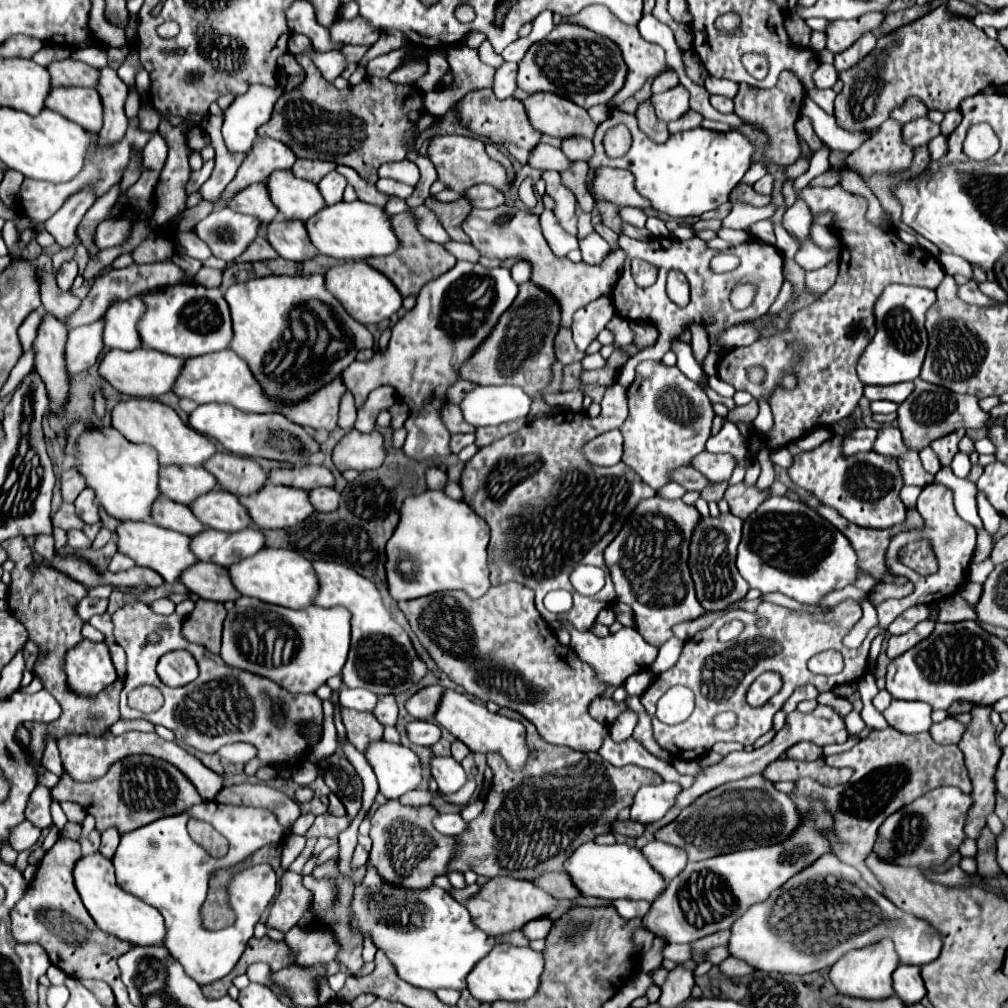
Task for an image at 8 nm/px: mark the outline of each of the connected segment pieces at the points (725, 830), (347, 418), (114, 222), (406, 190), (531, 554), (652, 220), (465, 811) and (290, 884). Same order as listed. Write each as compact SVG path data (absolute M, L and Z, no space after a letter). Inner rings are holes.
M757 773L701 795L691 807L683 809L673 823L657 831L657 839L685 849L689 853L689 861L703 861L737 849L773 845L787 839L797 825L799 815L793 801L785 793L777 791L769 779Z
M345 393L341 399L341 407L339 407L339 427L345 431L351 431L355 417L357 417L357 411L353 407L353 395Z
M111 219L99 223L95 231L95 247L97 249L107 249L121 245L131 231L131 223L127 219Z
M379 179L377 183L375 183L375 187L381 191L381 193L385 193L385 195L397 195L397 197L401 197L401 199L407 199L415 189L413 187L409 187L409 185L405 185L405 183L399 183L399 181L393 181L393 179Z
M619 383L611 385L609 389L619 389L617 393L609 393L603 397L603 411L599 417L591 419L585 413L555 413L551 417L537 419L533 425L523 427L515 435L507 435L487 447L481 447L473 459L467 461L463 477L461 477L461 489L465 493L465 503L471 507L481 519L487 521L491 529L491 541L489 541L489 569L491 569L491 585L517 581L525 587L535 591L535 605L539 613L553 621L557 615L549 613L543 607L543 597L547 591L553 589L567 589L573 595L573 609L569 613L577 613L581 619L583 629L583 615L585 615L585 629L591 629L597 613L603 607L611 607L615 603L615 589L609 579L609 571L603 563L603 551L605 547L615 539L615 535L621 531L625 519L629 513L639 505L639 501L655 497L657 491L647 487L631 467L625 463L617 463L615 467L593 467L579 459L579 443L583 439L593 439L595 435L607 433L611 429L621 429L623 421L627 419L627 389ZM515 439L523 439L521 447L515 447ZM579 563L597 565L605 571L605 587L591 597L585 597L577 591L573 591L569 583L569 571L573 571Z
M649 217L646 221L645 227L649 229L655 237L669 237L669 235L671 235L671 233L667 231L663 219L659 219L659 217Z
M473 801L473 803L469 803L469 805L465 805L463 809L461 809L461 817L463 819L467 819L467 821L473 821L473 819L477 819L477 815L483 811L483 801Z
M295 871L283 873L279 897L275 899L269 919L267 919L269 927L275 927L275 929L287 933L291 927L301 923L301 919L305 917L305 913L313 901L313 893L307 887L303 887L301 879L303 879L303 875L299 875Z

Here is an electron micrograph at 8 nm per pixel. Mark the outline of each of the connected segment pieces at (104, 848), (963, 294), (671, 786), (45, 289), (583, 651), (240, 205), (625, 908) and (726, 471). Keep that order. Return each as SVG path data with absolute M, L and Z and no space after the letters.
M107 829L101 833L101 855L111 859L115 849L119 845L119 831L117 829Z
M967 281L963 285L959 285L959 297L971 305L981 305L981 307L991 307L995 305L997 301L987 297L985 293L981 293L981 289L973 283L973 281Z
M677 783L643 785L635 795L635 803L631 805L631 819L645 825L661 819L675 805L675 797L679 793L681 787Z
M39 271L39 279L41 279L41 301L43 301L43 309L57 317L59 321L67 323L67 315L71 315L71 311L75 311L75 307L79 307L81 299L75 297L73 293L63 293L59 291L55 277L51 275L43 275L43 271Z
M553 621L551 627L555 631L559 627L565 627L571 633L571 647L577 651L577 655L583 661L591 663L597 671L597 678L610 686L620 686L624 683L624 680L632 675L632 672L639 671L644 666L649 667L655 660L655 652L658 652L658 649L649 645L649 643L643 643L643 637L633 627L623 627L617 633L611 633L603 639L595 637L591 631L585 631L585 633L575 631L565 621Z
M257 183L253 187L247 187L235 195L235 199L229 201L229 207L237 213L257 217L261 223L269 225L277 217L277 207L269 199L269 191L263 183Z
M615 901L613 907L619 911L619 915L623 919L639 919L639 917L645 917L645 913L649 911L651 905L647 905L647 901Z
M703 451L703 453L699 453L693 459L693 467L697 471L701 471L709 481L721 483L721 481L729 481L731 479L731 473L737 467L737 461L729 453L709 453L709 451Z

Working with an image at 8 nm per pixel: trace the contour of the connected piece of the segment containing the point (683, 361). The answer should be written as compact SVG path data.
M673 341L671 343L671 349L677 355L677 367L681 369L681 373L685 377L689 377L691 381L695 381L699 387L703 387L707 383L707 375L701 369L701 365L697 363L691 345L689 343L683 343L683 341Z

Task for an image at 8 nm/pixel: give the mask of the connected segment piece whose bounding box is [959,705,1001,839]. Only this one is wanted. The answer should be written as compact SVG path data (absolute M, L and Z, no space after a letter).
M975 705L971 713L973 713L973 721L967 725L965 735L959 741L959 749L965 755L965 765L969 769L969 777L971 777L971 783L973 783L973 793L971 795L975 799L975 803L971 807L971 813L969 813L969 819L967 819L967 825L965 825L965 833L971 839L979 839L983 827L987 827L987 815L991 815L995 811L993 773L995 773L997 761L1001 757L1001 747L999 747L999 743L995 739L995 727L989 721L991 707L979 707L979 705Z

